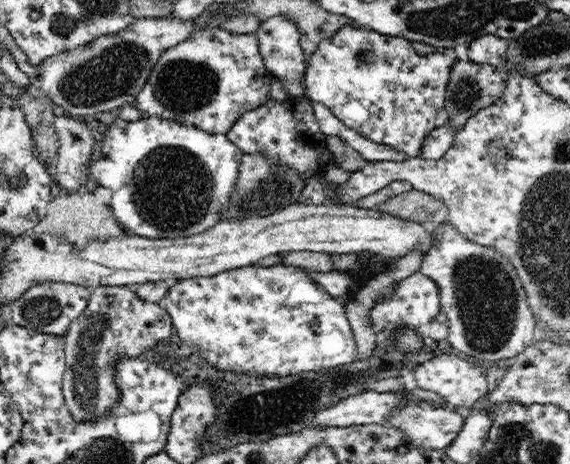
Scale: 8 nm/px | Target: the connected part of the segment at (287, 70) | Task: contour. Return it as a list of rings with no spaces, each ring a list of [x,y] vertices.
[[[276,16],[261,23],[253,34],[257,37],[259,51],[270,76],[283,83],[288,97],[304,99],[307,89],[305,74],[307,73],[309,57],[307,51],[304,51],[302,47],[302,37],[296,24],[292,23],[292,20],[285,19],[284,16]]]

